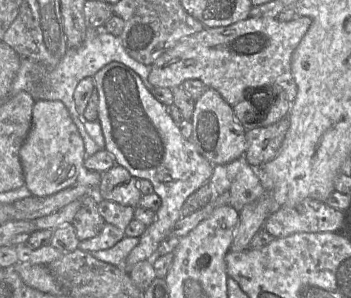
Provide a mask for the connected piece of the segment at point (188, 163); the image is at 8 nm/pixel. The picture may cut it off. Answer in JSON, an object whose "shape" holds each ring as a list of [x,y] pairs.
{"shape":[[[110,62],[93,78],[99,95],[98,121],[102,127],[105,149],[113,155],[115,163],[127,169],[132,177],[150,181],[154,193],[161,198],[155,220],[146,227],[123,264],[128,270],[138,262],[152,260],[157,255],[159,244],[182,217],[184,202],[209,182],[214,166],[197,151],[191,140],[182,136],[167,107],[151,94],[132,69],[120,62]]]}

